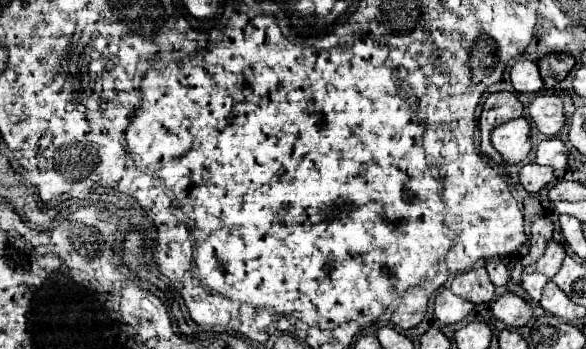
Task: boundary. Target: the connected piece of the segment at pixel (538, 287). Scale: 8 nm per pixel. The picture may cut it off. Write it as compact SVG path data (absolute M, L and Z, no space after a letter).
M524 274L522 288L528 292L528 296L530 296L530 300L532 300L534 304L538 304L540 294L542 294L542 288L544 288L546 282L548 282L546 276L540 276L540 274Z

